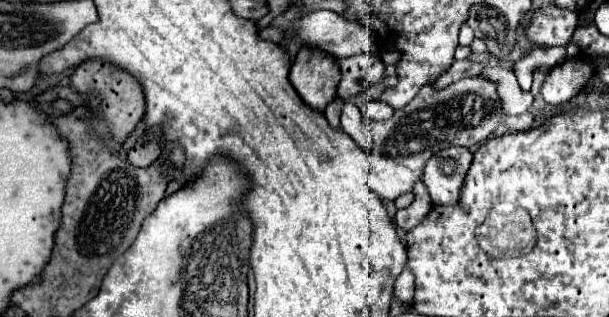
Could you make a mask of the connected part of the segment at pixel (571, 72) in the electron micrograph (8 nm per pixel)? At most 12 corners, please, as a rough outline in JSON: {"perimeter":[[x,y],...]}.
{"perimeter":[[565,60],[547,72],[541,94],[563,106],[585,92],[593,66]]}

